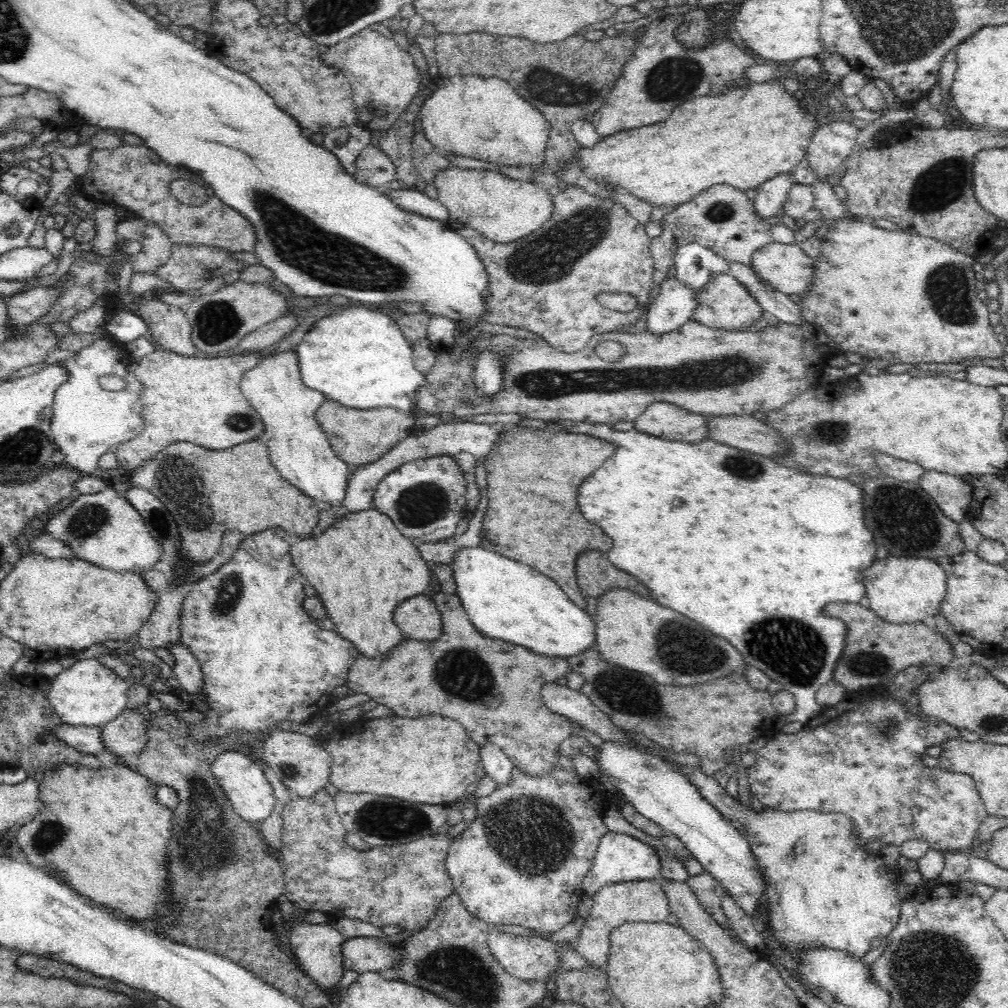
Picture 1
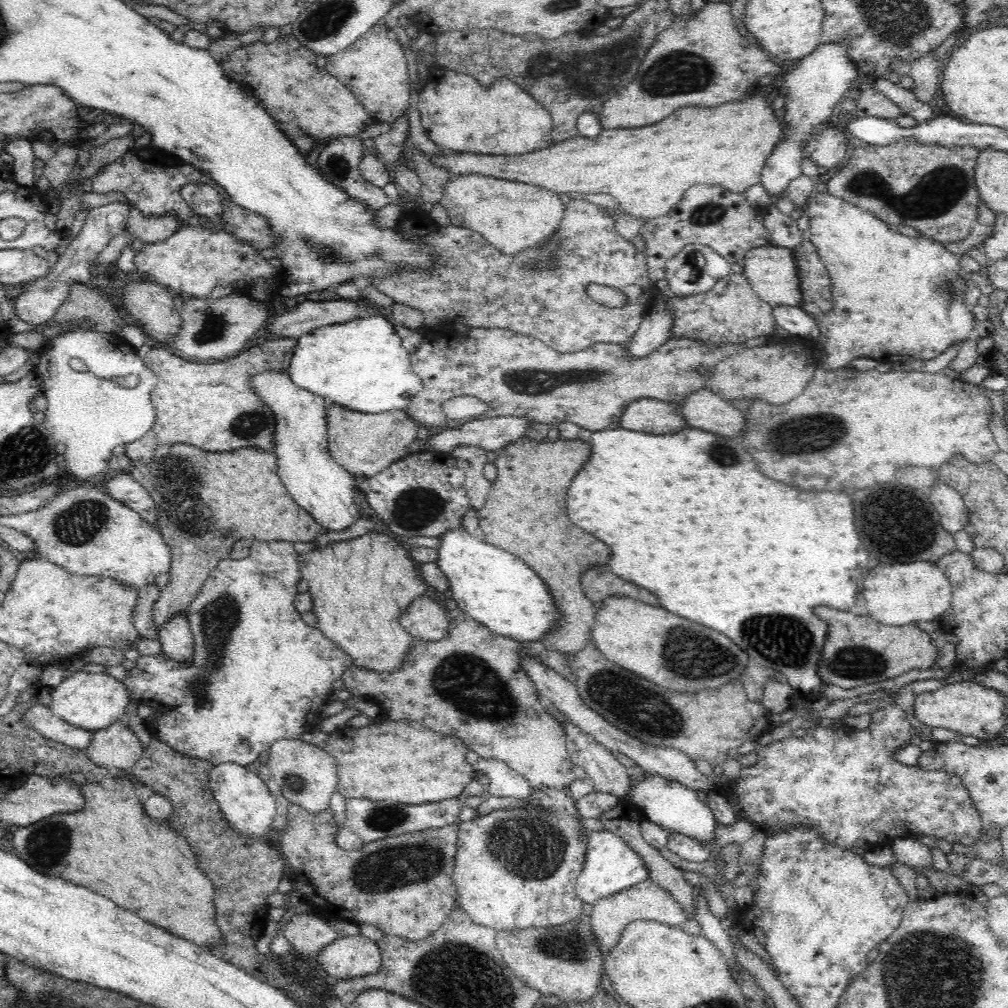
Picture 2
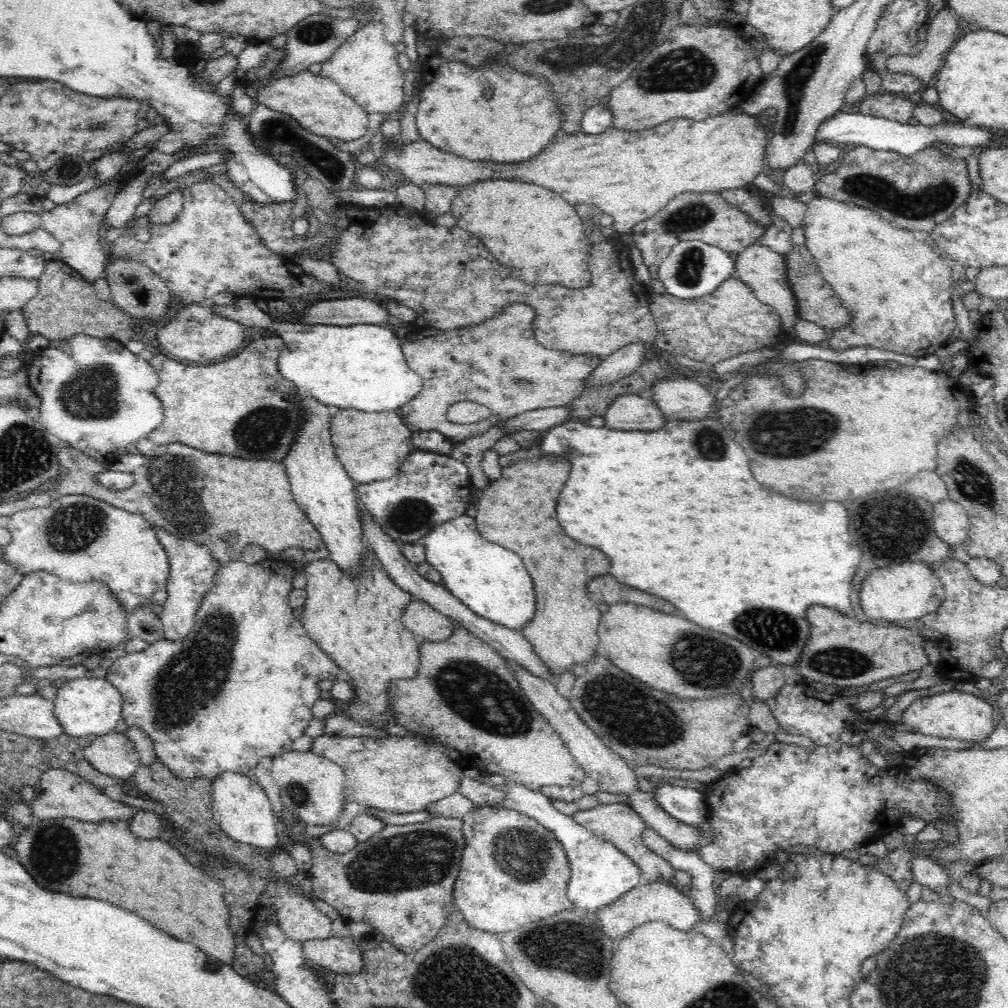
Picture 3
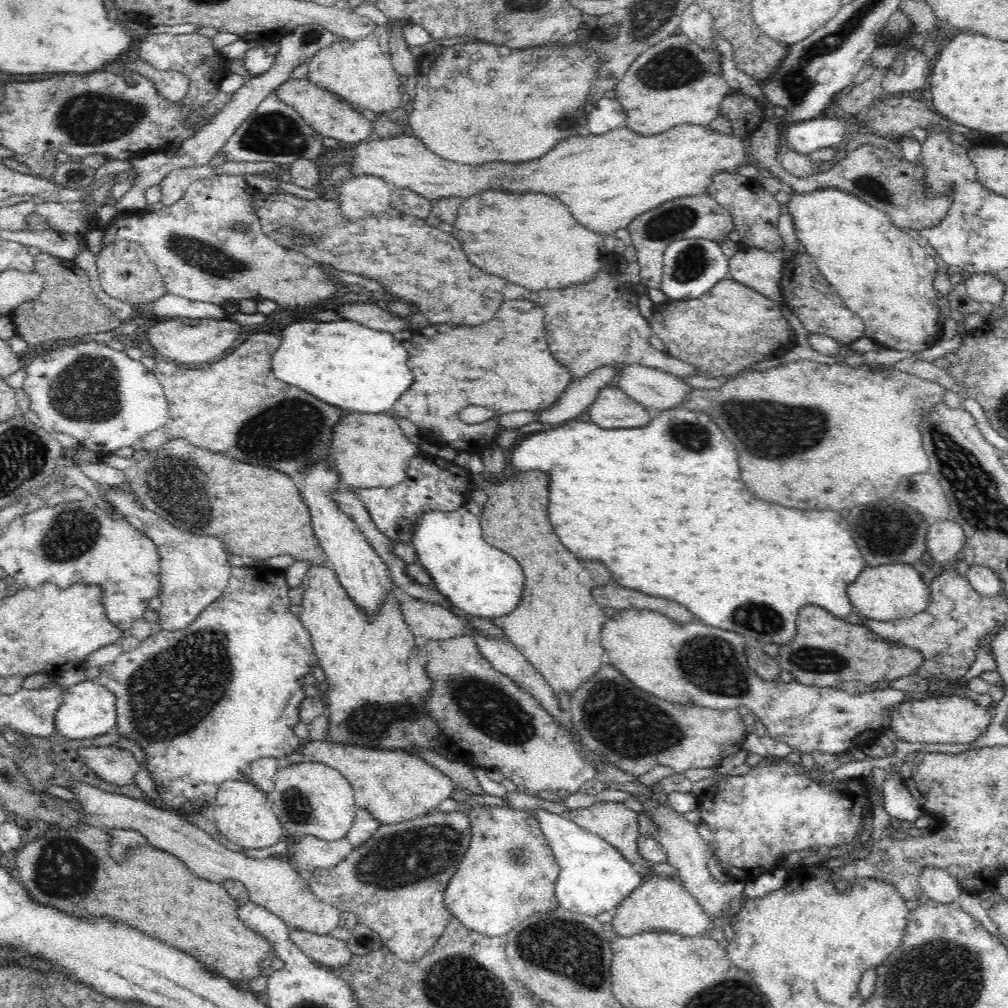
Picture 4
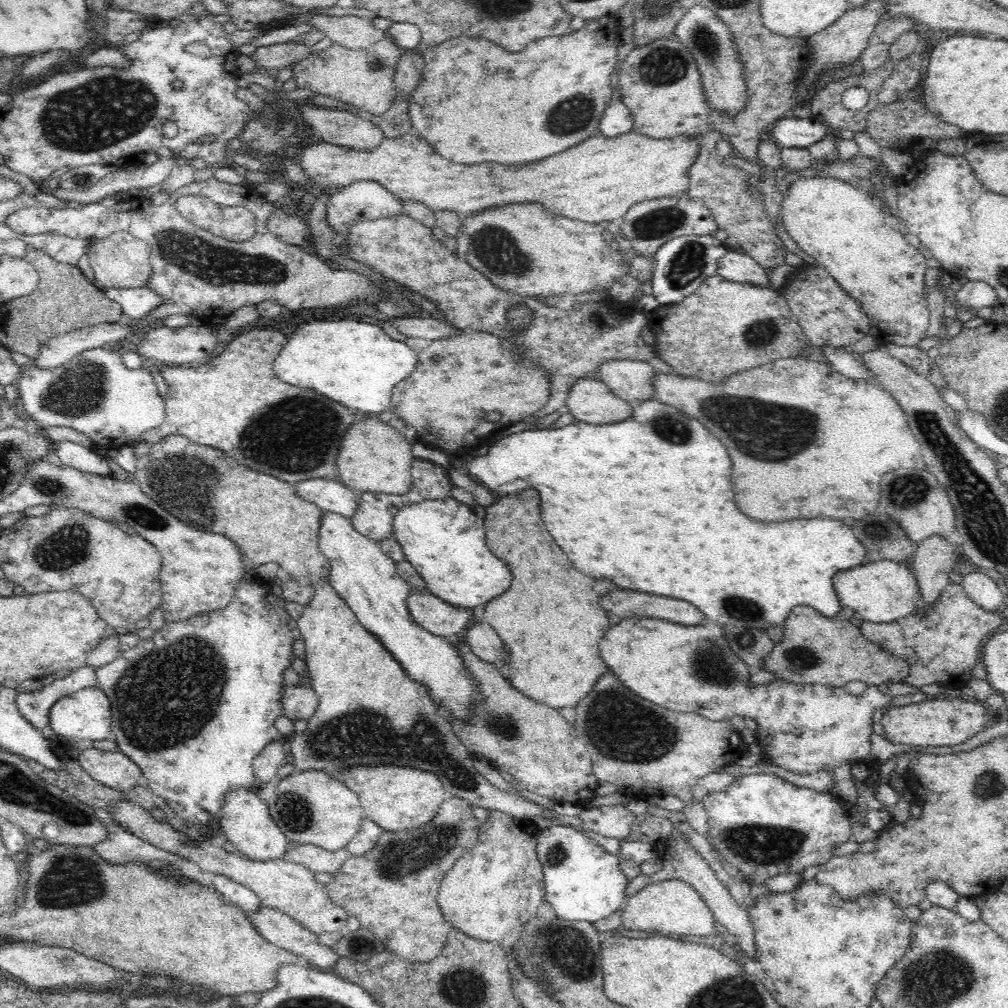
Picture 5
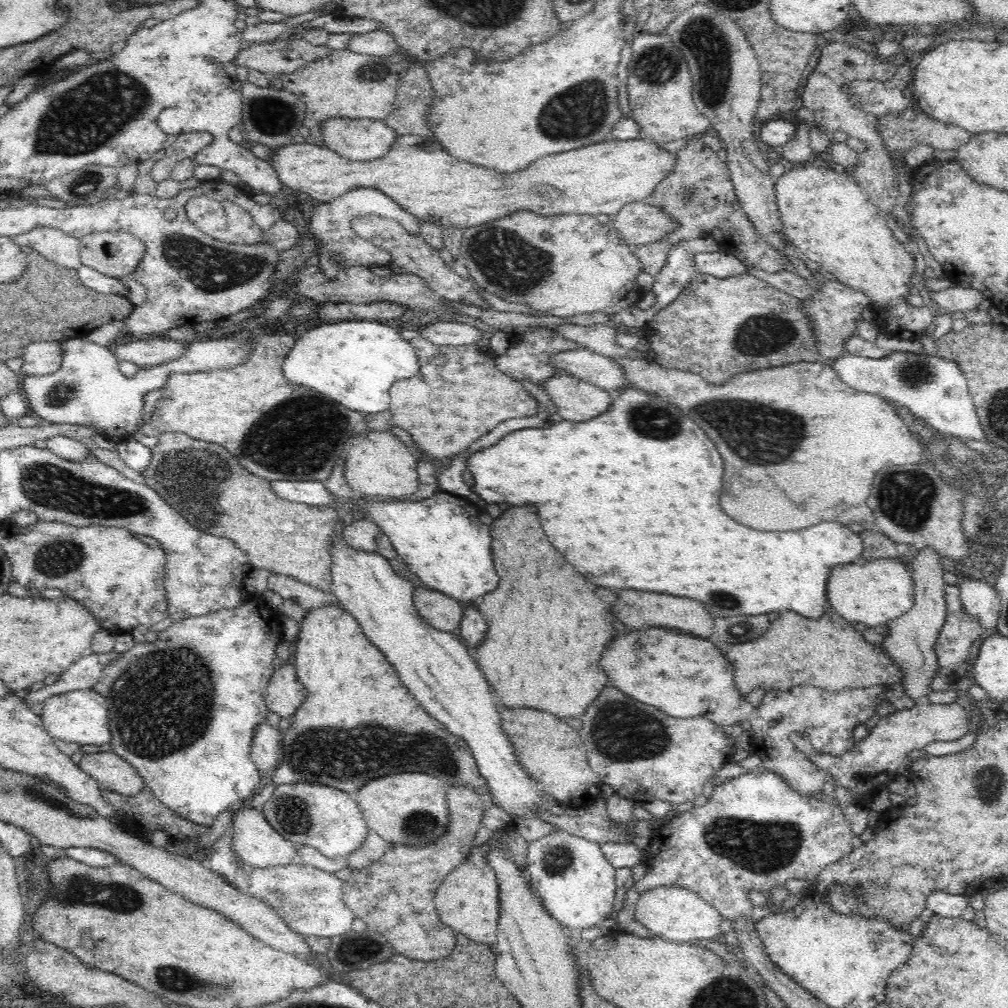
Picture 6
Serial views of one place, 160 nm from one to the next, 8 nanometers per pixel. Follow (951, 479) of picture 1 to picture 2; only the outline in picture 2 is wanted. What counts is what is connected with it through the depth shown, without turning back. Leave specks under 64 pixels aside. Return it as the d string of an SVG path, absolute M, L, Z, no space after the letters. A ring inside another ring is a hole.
M936 482L932 490L932 504L939 513L941 525L950 534L965 530L969 526L969 511L961 494L947 484Z

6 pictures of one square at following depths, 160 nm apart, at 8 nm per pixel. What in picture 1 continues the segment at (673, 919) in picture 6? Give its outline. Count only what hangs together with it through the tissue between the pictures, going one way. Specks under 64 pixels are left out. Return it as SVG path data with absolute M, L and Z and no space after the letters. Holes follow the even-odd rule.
M662 878L629 881L604 886L594 894L591 914L573 940L574 948L590 963L590 966L604 968L609 959L610 932L626 922L660 923L670 916L667 894L662 889Z

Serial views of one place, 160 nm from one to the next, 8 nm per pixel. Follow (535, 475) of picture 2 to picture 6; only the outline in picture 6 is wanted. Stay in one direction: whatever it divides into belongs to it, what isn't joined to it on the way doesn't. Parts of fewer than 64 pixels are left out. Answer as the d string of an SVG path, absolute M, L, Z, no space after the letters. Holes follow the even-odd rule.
M536 506L510 508L492 524L492 552L500 584L475 602L488 622L486 638L476 647L476 654L479 669L487 678L497 705L543 710L563 720L581 718L606 686L607 672L598 662L606 646L616 638L610 608L618 596L608 588L588 584L586 578L564 560L564 556L548 542Z

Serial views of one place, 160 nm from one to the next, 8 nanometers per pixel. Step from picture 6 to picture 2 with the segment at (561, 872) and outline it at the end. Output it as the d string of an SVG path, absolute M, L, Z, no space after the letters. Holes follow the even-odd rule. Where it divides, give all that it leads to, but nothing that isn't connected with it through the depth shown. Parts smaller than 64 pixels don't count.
M480 758L474 764L474 768L477 772L486 774L490 779L487 795L527 800L528 796L532 794L532 787L526 778L501 760ZM590 831L585 838L586 862L577 879L576 894L586 904L594 904L600 898L608 898L612 894L623 892L632 886L649 879L648 869L638 852L615 834L608 831Z

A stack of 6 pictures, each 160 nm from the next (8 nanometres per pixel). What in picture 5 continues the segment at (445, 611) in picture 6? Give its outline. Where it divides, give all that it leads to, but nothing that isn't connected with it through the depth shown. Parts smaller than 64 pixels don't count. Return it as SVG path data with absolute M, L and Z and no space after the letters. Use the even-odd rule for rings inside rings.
M412 591L406 605L414 622L438 636L454 638L470 626L470 615L464 608L455 607L432 593L417 594Z

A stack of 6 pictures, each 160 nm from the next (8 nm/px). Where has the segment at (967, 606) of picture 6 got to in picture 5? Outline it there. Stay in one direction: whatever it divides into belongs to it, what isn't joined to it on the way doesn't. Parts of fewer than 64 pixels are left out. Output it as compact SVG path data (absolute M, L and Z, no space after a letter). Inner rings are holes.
M978 570L964 576L961 585L964 587L970 600L973 600L986 612L997 612L1002 607L1004 595L996 585L996 582L984 574L984 570Z

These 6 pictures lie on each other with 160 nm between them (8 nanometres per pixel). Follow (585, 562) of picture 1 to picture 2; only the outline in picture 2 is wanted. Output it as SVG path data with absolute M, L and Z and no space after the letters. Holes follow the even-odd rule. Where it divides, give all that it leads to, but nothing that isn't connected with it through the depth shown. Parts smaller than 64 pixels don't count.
M592 566L582 574L581 586L591 601L603 602L608 596L630 596L644 604L660 606L658 598L654 594L650 594L648 590L642 590L640 586L634 586L632 582L618 578L616 574L608 572L606 568L600 568L600 566Z

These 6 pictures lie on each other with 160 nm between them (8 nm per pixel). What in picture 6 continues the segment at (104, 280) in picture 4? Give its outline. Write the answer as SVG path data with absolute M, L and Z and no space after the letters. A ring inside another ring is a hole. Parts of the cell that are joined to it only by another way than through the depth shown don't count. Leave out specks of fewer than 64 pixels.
M126 231L90 233L79 239L82 264L120 279L133 274L146 254L146 245Z

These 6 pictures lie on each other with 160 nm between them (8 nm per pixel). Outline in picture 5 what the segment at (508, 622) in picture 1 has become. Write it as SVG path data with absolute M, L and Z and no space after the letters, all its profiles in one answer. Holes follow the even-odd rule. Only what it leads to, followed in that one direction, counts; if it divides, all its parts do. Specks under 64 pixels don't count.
M456 498L402 506L393 516L393 537L401 544L405 559L418 571L430 592L455 607L474 609L476 606L482 606L490 602L494 596L508 590L512 582L508 566L500 558L496 558L486 546L482 518L478 518L473 508L458 502Z

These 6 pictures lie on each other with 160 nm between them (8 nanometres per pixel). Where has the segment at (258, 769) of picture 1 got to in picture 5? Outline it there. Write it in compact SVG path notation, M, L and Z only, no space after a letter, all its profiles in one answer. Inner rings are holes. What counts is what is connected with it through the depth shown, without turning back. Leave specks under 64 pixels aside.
M258 788L232 790L226 794L218 815L221 832L244 858L258 862L283 860L288 852L287 836L272 818L268 803L262 802Z

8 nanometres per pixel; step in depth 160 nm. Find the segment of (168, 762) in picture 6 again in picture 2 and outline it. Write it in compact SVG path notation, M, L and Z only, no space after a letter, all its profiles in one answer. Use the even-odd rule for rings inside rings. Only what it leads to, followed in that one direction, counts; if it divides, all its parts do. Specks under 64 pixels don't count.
M253 540L248 558L233 559L228 557L221 560L210 571L196 598L189 604L188 622L194 642L194 654L191 661L180 663L165 655L139 656L135 661L135 666L128 670L128 676L123 680L123 683L132 702L150 706L154 710L155 715L146 721L153 737L186 756L209 760L214 766L224 764L224 762L235 762L246 766L256 762L256 760L261 760L262 752L269 750L276 740L300 738L302 734L316 729L316 724L320 723L322 719L321 706L326 700L329 700L329 696L333 691L332 683L341 679L346 668L353 664L353 660L336 645L336 642L326 640L326 635L322 634L320 630L314 629L302 621L300 612L296 610L294 604L294 597L298 594L296 586L302 579L298 556L299 554L294 548L293 542L286 540L274 540L272 542Z

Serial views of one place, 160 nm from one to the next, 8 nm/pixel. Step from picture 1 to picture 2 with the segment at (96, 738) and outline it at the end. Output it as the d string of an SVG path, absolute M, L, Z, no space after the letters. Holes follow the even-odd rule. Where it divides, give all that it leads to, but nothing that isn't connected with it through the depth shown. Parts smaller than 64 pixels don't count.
M35 704L28 707L23 714L23 722L35 728L44 738L61 742L72 748L87 749L91 743L94 730L84 730L68 724L56 716L49 706Z

